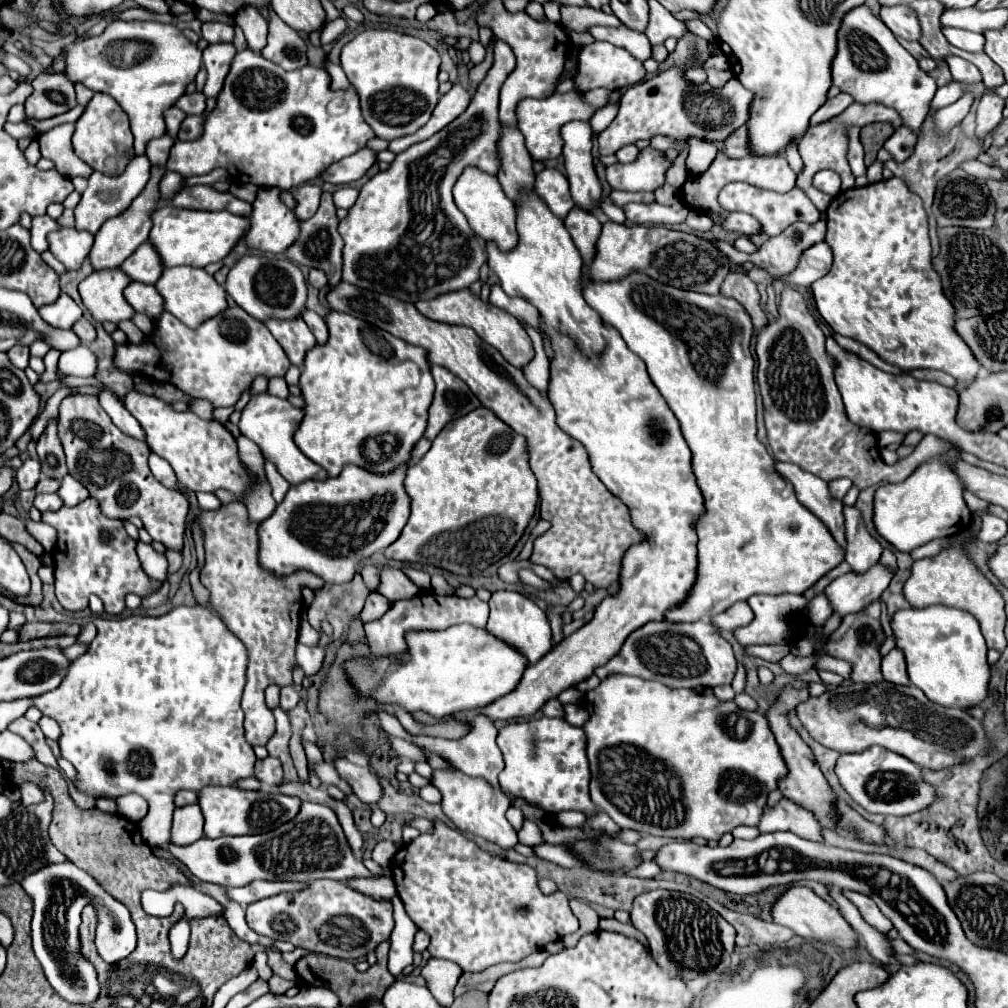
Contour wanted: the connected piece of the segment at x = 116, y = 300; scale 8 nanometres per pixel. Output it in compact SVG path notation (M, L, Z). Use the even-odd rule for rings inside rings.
M121 270L93 272L79 284L79 294L83 306L97 322L119 324L133 318L133 310L123 298L123 290L131 280L125 278Z

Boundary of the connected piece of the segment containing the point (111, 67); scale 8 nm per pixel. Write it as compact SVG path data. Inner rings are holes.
M121 20L111 22L103 34L67 44L61 50L61 58L65 62L63 74L73 84L83 84L89 90L101 90L105 94L111 94L129 114L131 130L135 136L135 154L145 154L147 144L153 138L165 134L167 128L163 112L175 106L175 102L185 94L187 86L195 80L201 68L201 50L195 44L191 44L175 24L161 22L121 22Z

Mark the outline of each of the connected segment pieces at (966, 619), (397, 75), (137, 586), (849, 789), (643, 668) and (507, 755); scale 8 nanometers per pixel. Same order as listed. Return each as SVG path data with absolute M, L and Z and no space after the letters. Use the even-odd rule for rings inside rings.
M929 606L921 610L909 608L899 610L891 624L897 636L897 646L905 654L909 680L921 688L929 700L965 710L981 704L989 696L989 648L973 614L949 606Z
M363 30L341 50L341 68L361 98L365 122L383 140L415 134L439 102L439 52L417 36L395 30Z
M87 498L73 508L63 506L57 512L43 514L43 522L51 524L57 530L57 546L53 550L55 594L65 610L83 610L87 608L89 596L97 594L105 604L105 612L117 616L125 608L127 594L133 592L143 598L161 586L161 582L151 580L143 572L135 554L137 542L125 534L123 522L103 516L99 504L93 498ZM101 530L109 530L113 538L109 542L103 542Z
M871 746L863 752L841 754L835 764L835 774L843 790L871 814L907 816L935 800L935 788L921 778L921 770L913 762L879 746Z
M647 622L637 628L625 640L621 652L607 664L599 666L595 674L605 680L611 674L627 674L643 680L659 682L667 688L715 688L731 684L737 670L731 644L719 634L711 622L671 624L671 622Z
M531 718L527 722L507 724L497 736L497 746L505 760L499 784L507 792L527 802L537 802L549 814L563 810L581 810L587 816L595 814L595 806L589 798L591 772L585 752L587 738L581 728L571 726L563 718Z

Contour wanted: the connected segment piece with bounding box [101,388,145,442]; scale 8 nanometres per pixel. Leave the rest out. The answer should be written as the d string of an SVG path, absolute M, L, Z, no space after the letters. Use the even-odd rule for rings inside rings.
M103 388L103 392L101 392L101 406L103 406L103 410L111 416L113 424L115 424L123 434L145 442L145 430L139 426L139 422L135 422L135 418L127 412L127 408L125 408L125 406L117 400L117 396L115 396L111 390L107 390L107 388Z

